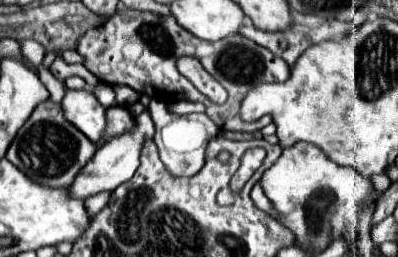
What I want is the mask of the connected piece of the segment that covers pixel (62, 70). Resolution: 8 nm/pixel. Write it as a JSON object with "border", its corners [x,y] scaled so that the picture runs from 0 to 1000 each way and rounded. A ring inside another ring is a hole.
{"border":[[[151,222],[126,253],[126,276],[146,300],[146,307],[166,307],[166,300],[176,300],[176,292],[201,292],[216,323],[221,323],[221,339],[226,346],[236,346],[246,323],[251,323],[251,307],[241,307],[241,292],[231,292],[211,253],[166,253]]]}

